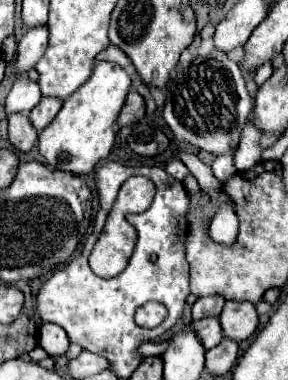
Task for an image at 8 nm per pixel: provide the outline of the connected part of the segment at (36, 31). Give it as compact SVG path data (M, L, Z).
M48 25L44 27L32 27L32 31L26 31L24 37L18 43L18 59L16 59L16 73L28 73L34 69L40 55L44 55L48 45Z

